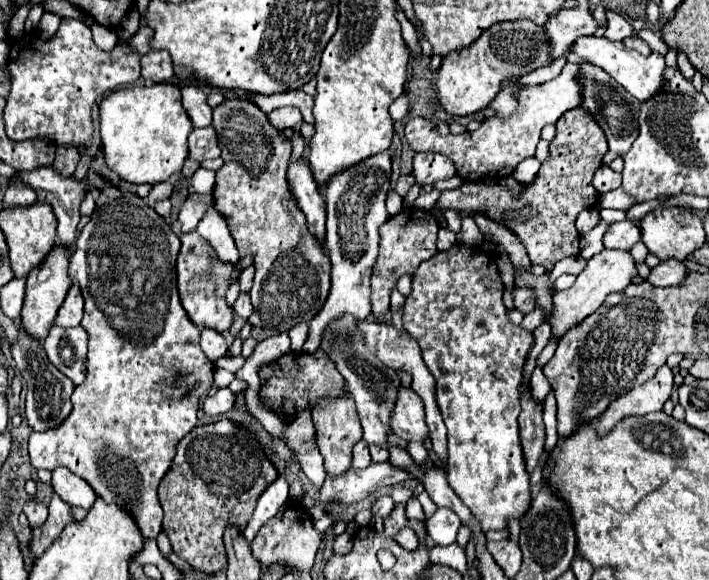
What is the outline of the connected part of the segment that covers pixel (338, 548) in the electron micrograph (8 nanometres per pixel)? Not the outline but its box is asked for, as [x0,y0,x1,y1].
[334,532,352,554]

